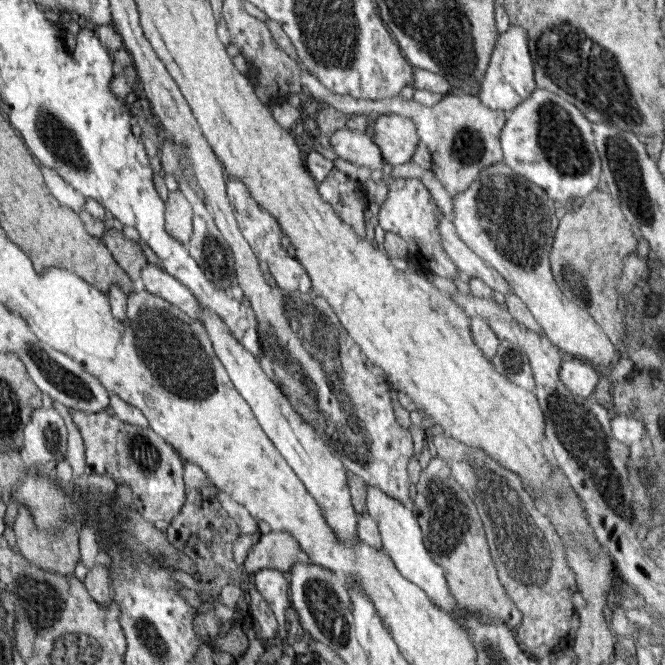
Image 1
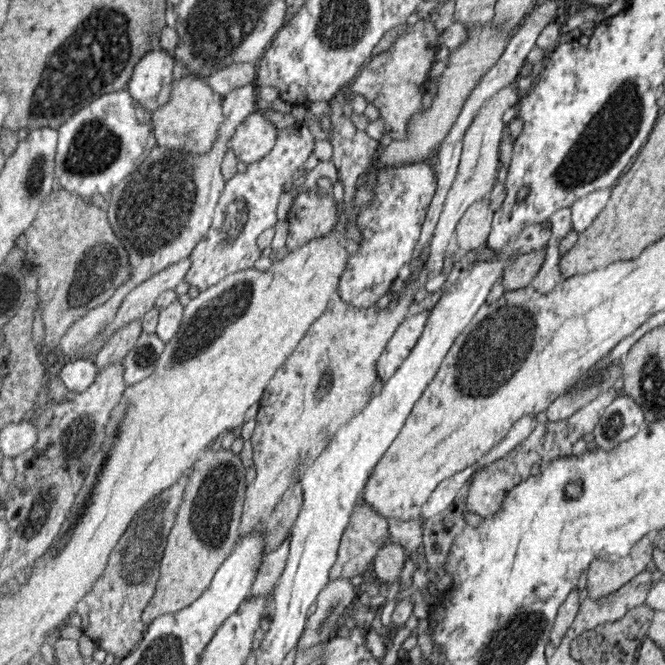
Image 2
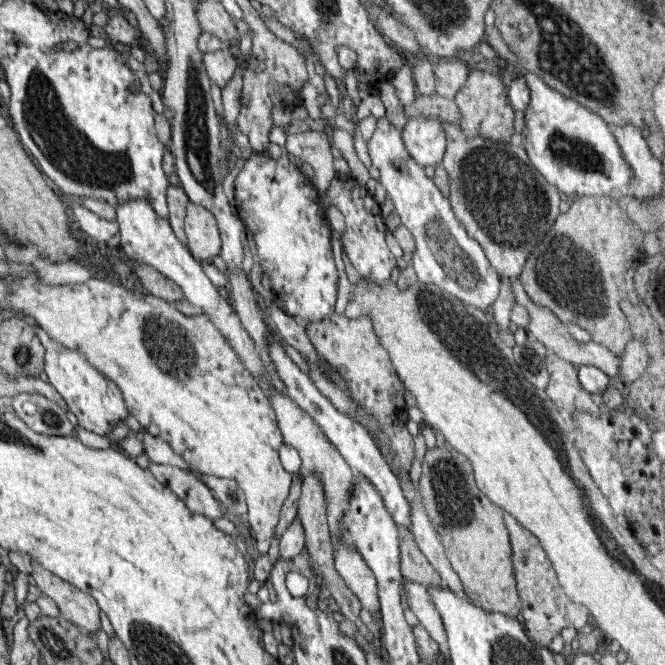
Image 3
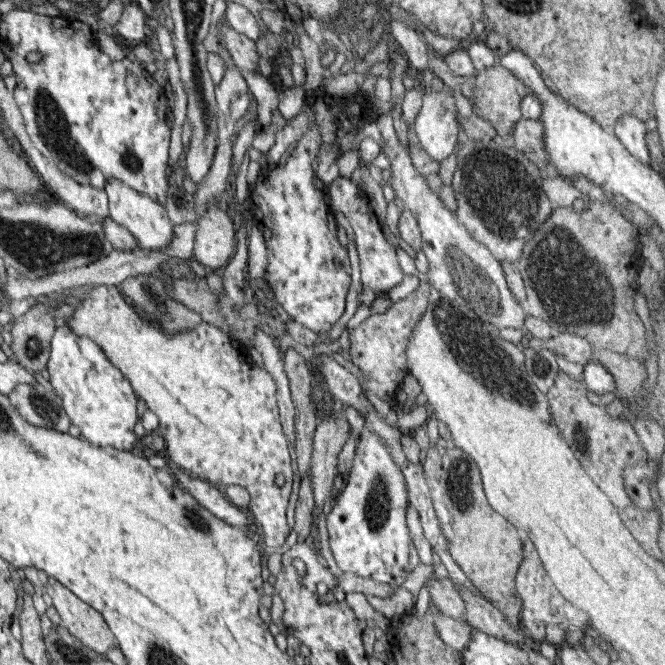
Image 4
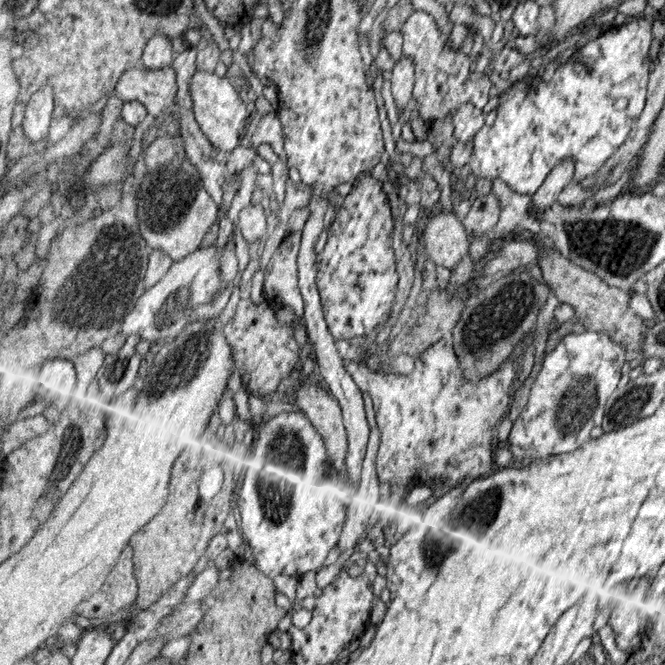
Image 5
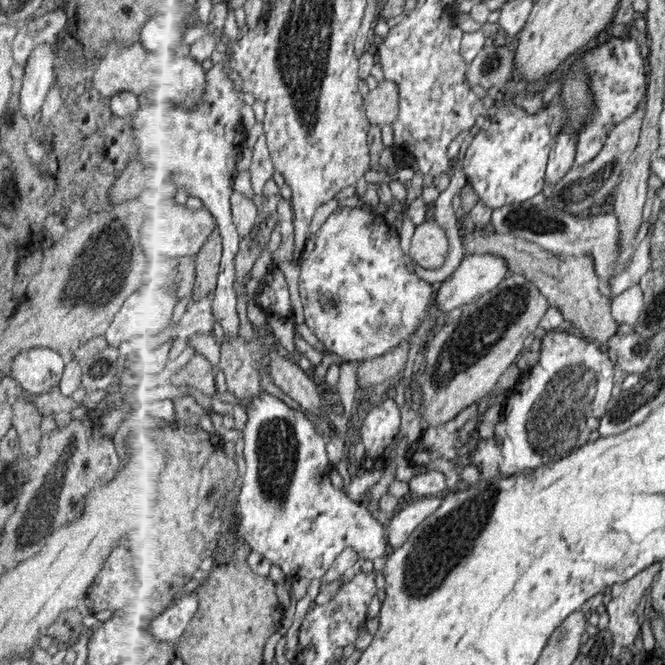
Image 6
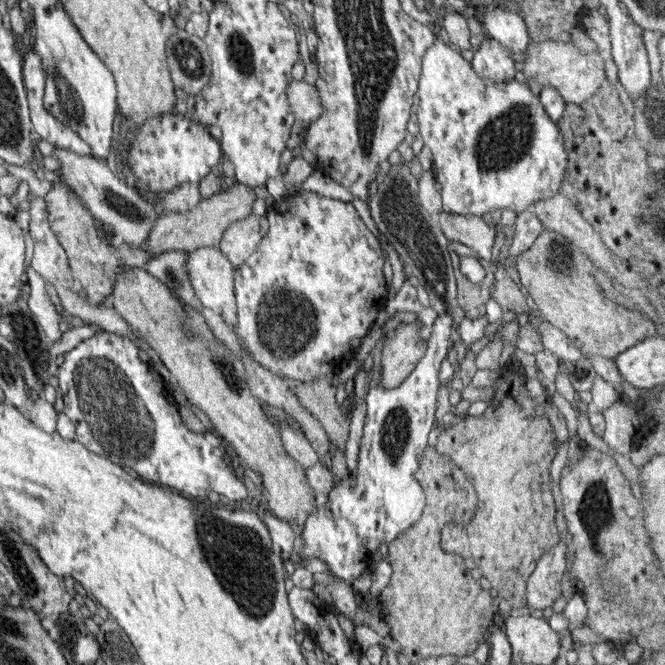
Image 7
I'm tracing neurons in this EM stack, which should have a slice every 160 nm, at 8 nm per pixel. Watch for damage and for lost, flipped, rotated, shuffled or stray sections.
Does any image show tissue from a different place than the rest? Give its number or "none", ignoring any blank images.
none

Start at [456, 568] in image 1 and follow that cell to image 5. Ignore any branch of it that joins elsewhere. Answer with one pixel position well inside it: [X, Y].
[165, 549]

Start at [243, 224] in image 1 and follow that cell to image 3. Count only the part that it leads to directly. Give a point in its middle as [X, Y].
[291, 231]

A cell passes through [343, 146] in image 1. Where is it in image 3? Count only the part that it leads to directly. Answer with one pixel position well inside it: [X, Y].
[445, 255]

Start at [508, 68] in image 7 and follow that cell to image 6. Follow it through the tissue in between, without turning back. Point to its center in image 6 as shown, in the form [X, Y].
[184, 81]

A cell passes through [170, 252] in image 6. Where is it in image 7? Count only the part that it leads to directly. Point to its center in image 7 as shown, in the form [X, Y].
[471, 231]

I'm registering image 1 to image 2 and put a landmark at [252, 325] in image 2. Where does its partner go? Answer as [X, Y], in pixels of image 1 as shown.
[412, 330]

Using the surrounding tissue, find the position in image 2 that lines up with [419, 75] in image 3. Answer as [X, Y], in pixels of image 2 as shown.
[245, 77]

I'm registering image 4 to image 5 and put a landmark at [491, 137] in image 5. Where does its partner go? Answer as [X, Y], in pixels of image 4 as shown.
[178, 135]

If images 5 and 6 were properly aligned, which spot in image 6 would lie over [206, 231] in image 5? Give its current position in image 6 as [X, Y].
[201, 234]

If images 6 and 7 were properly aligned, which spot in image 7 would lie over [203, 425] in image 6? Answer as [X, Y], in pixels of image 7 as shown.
[462, 415]

